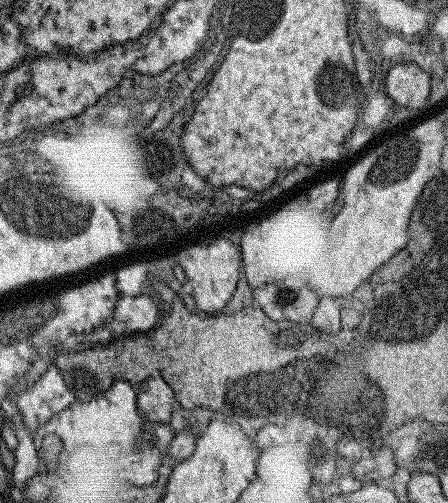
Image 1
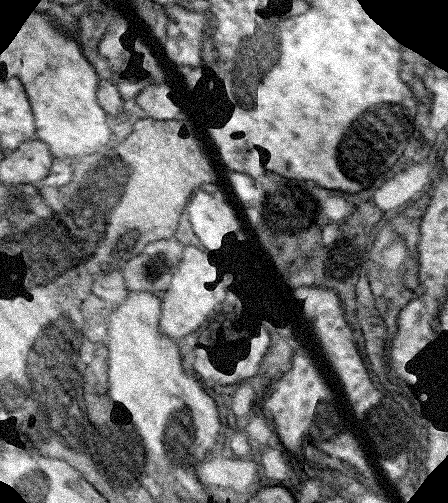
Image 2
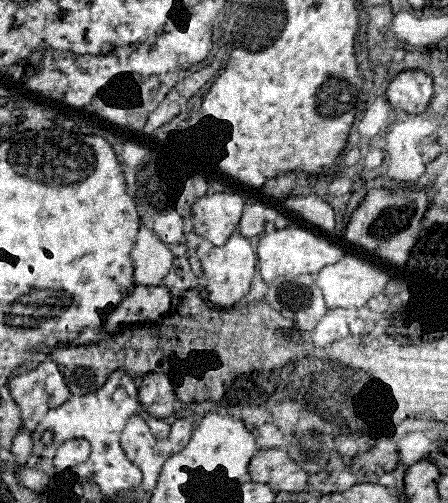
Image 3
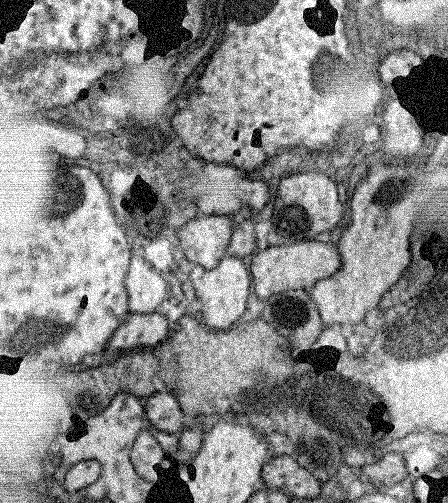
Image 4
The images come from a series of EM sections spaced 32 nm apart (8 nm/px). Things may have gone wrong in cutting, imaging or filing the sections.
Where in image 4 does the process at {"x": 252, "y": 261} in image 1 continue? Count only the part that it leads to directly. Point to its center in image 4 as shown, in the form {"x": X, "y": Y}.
{"x": 278, "y": 269}

